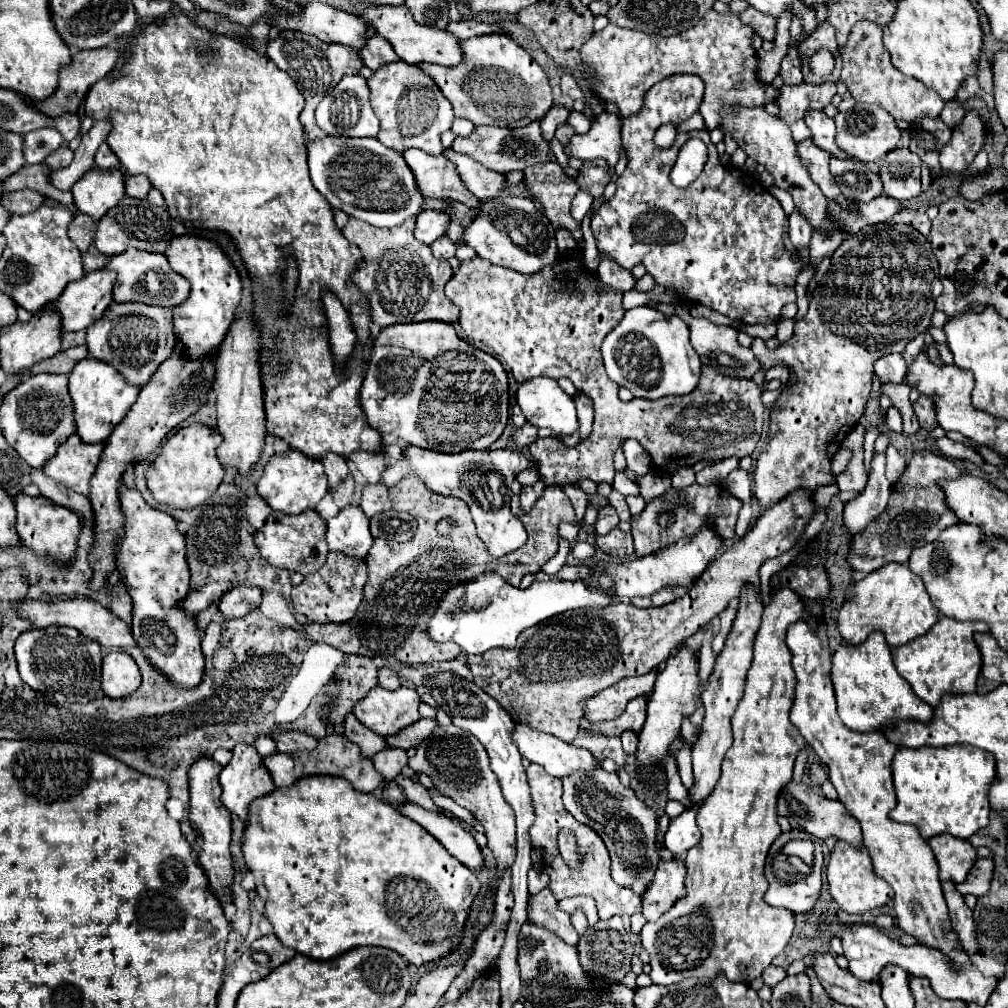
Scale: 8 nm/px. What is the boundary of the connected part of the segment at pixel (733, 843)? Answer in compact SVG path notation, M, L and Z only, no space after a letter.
M780 586L776 594L772 594L772 602L764 608L762 624L754 640L754 660L748 670L744 698L740 700L736 714L732 718L734 744L726 752L726 758L722 762L722 776L714 792L698 808L696 820L702 838L698 846L690 848L686 854L688 892L656 922L646 922L638 934L642 948L650 954L652 984L674 986L684 978L696 976L712 980L718 974L726 974L726 978L732 982L750 984L754 978L762 976L762 970L770 966L770 962L786 948L792 936L794 914L786 908L774 908L764 902L764 894L768 890L764 864L772 842L782 832L776 814L776 800L780 788L786 786L786 782L790 782L796 754L806 746L806 740L802 738L798 728L790 722L790 708L794 702L796 684L794 670L790 666L792 656L784 638L788 626L798 620L814 622L812 618L806 616L800 598L796 594L790 594L790 590L782 590Z

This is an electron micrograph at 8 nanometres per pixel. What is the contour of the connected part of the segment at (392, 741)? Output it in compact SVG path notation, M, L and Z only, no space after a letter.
M418 720L414 724L410 724L408 728L400 730L398 734L392 734L392 736L384 736L386 744L392 746L392 748L404 748L404 750L410 750L410 748L416 748L424 738L428 738L432 734L432 730L436 728L436 720Z

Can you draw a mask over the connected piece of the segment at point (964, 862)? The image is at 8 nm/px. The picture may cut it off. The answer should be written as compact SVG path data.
M938 834L928 840L938 866L940 866L940 880L962 882L970 872L970 866L976 862L976 848L968 840L954 838L950 834Z

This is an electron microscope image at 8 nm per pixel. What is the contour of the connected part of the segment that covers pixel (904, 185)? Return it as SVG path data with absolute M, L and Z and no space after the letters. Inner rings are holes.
M896 148L882 160L880 178L884 182L884 194L894 200L910 200L920 194L920 158L908 148Z

